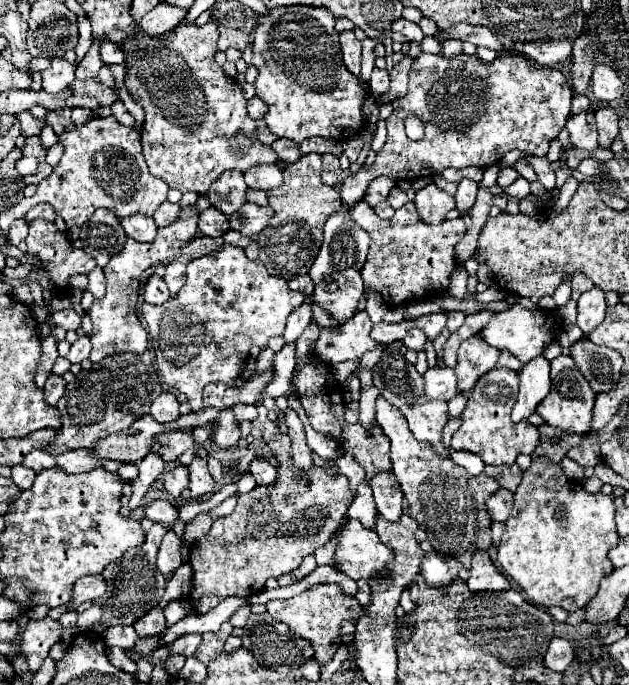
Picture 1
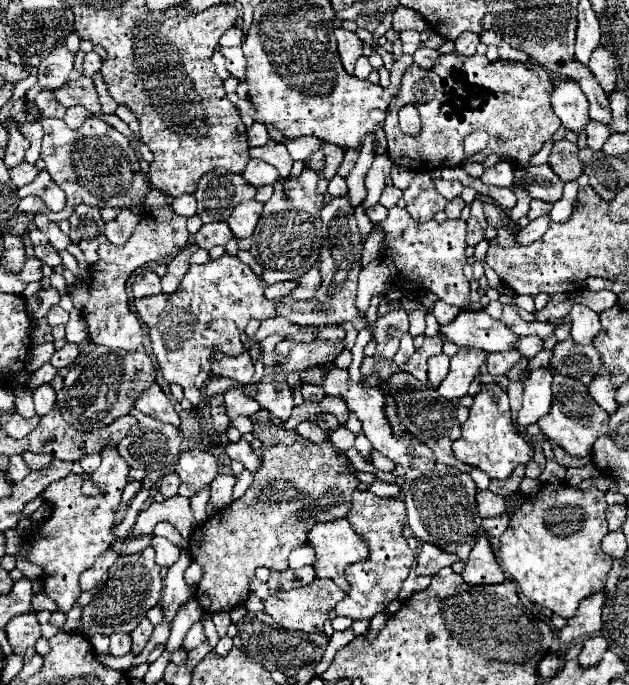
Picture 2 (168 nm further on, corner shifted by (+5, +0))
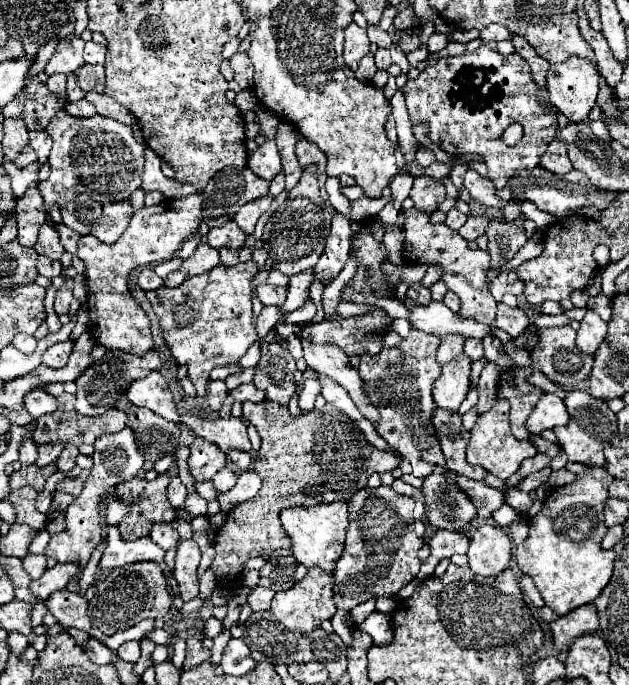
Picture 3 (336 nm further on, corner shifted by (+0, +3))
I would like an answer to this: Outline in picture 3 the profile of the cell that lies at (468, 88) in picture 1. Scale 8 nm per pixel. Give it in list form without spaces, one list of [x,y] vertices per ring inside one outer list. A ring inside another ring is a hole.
[[[487,45],[479,47],[475,53],[463,53],[457,57],[443,57],[435,65],[423,69],[415,79],[409,79],[403,89],[409,117],[413,123],[427,121],[431,127],[431,141],[437,143],[445,153],[449,155],[481,155],[483,163],[487,165],[489,173],[487,177],[493,181],[497,189],[503,189],[505,183],[521,169],[535,169],[539,165],[539,159],[547,151],[547,145],[555,139],[559,125],[555,111],[547,111],[543,105],[539,105],[539,99],[547,101],[547,91],[537,87],[531,79],[529,65],[521,55],[513,53],[509,57],[503,57],[497,49],[491,49]],[[519,123],[523,127],[523,137],[515,145],[503,143],[503,131],[511,125]]]

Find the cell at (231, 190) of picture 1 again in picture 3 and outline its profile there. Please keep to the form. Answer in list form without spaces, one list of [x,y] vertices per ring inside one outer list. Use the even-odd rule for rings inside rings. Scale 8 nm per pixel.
[[[227,167],[219,171],[203,191],[203,221],[209,227],[219,227],[231,221],[241,205],[267,193],[269,181],[257,177],[249,167]]]

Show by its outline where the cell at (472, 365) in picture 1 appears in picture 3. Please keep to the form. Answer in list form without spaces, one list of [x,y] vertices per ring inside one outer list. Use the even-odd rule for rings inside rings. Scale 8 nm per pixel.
[[[465,353],[445,363],[439,379],[433,383],[433,399],[437,407],[447,411],[459,409],[461,401],[469,393],[469,373],[471,373],[471,361]]]

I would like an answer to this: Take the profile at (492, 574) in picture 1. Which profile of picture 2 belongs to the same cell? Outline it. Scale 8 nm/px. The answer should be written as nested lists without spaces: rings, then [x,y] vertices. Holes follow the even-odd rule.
[[[484,536],[478,538],[478,542],[474,544],[470,558],[464,566],[462,578],[466,584],[500,584],[506,580],[504,572],[496,564],[490,544]]]

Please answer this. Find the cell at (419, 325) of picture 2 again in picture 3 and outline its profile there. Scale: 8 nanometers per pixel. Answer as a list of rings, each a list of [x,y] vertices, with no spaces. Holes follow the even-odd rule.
[[[413,283],[413,285],[409,285],[407,297],[413,299],[415,303],[429,303],[431,301],[431,291],[423,283]]]

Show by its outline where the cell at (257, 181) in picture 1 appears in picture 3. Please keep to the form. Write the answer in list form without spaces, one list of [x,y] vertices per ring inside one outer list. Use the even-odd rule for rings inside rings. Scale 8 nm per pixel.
[[[267,141],[265,145],[257,147],[253,153],[249,153],[247,165],[249,165],[249,169],[257,177],[271,181],[281,171],[281,157],[279,157],[277,145],[271,143],[271,141]]]

